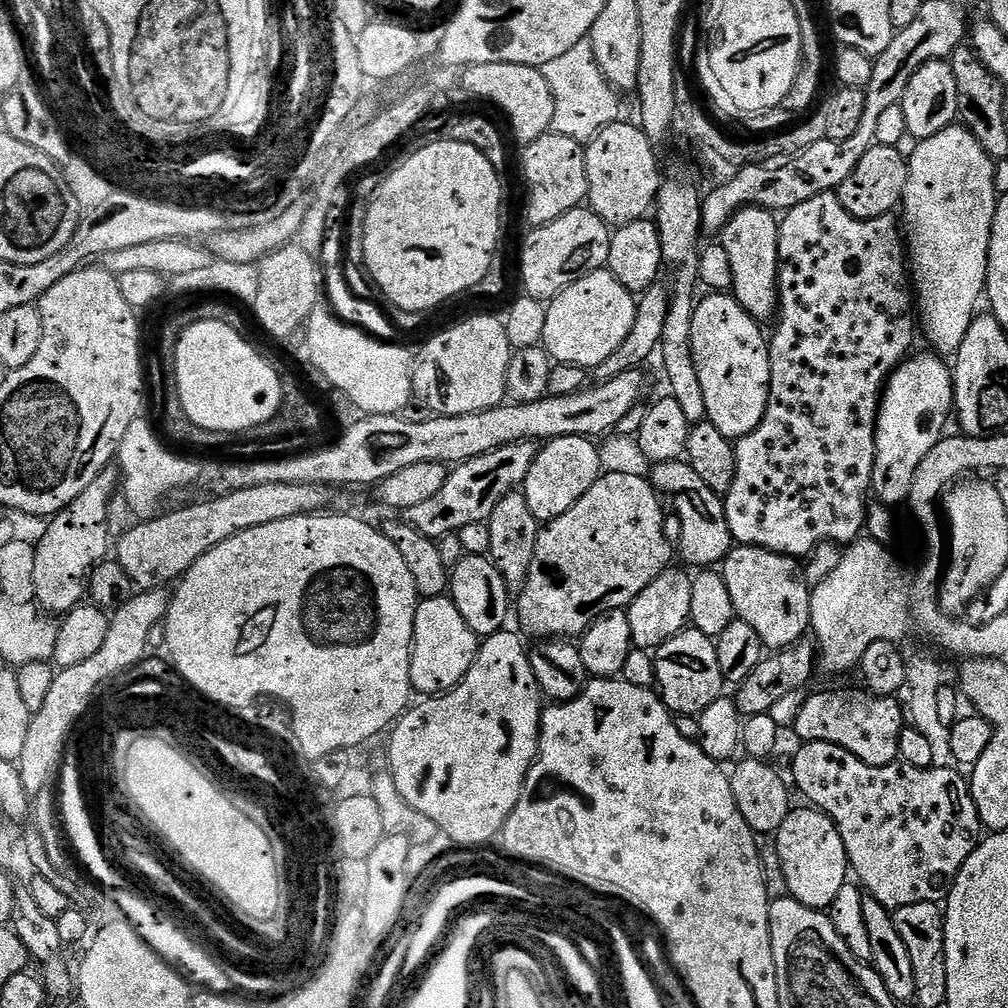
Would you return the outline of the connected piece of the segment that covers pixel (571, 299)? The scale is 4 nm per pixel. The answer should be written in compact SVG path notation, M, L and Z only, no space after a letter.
M607 270L591 272L578 278L578 282L566 286L566 290L558 293L548 304L542 341L544 351L556 364L573 364L579 368L595 370L602 362L606 362L606 358L610 358L610 354L614 354L614 350L618 350L618 346L622 346L622 342L626 342L630 326L634 326L636 301L634 293L626 290L626 286L622 286L622 282L618 282L618 278L614 278L614 274Z

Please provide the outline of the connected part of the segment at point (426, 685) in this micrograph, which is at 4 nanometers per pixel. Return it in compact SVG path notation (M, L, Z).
M447 595L435 596L429 600L421 599L414 614L414 638L412 639L412 661L410 662L410 678L413 689L428 698L435 698L455 688L470 670L476 652L480 648L480 640L470 626L466 626L466 618L458 614L458 606Z

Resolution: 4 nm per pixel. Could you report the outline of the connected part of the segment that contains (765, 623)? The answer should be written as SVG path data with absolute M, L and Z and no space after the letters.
M736 546L722 561L722 575L734 601L737 617L758 630L765 649L788 648L805 639L809 631L810 584L800 577L801 561L795 556L783 556L768 548Z

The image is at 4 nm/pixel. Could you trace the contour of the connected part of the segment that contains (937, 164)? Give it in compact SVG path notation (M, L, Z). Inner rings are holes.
M953 126L942 130L938 134L934 134L934 138L926 138L919 141L914 156L908 159L908 177L906 178L906 190L904 191L904 199L902 201L902 213L904 212L904 220L902 216L902 235L906 241L906 260L910 265L910 283L914 289L914 304L918 309L918 324L922 329L922 336L929 340L931 351L935 355L945 358L955 357L956 351L962 346L962 338L966 338L966 330L970 330L970 322L978 314L976 308L982 304L982 297L986 292L988 282L988 247L990 246L990 238L992 237L992 223L994 222L994 214L996 213L996 201L998 193L994 186L994 170L996 165L992 157L986 154L986 150L982 150L982 146L978 142L978 138L974 138L974 134L970 134L968 129L963 126Z

